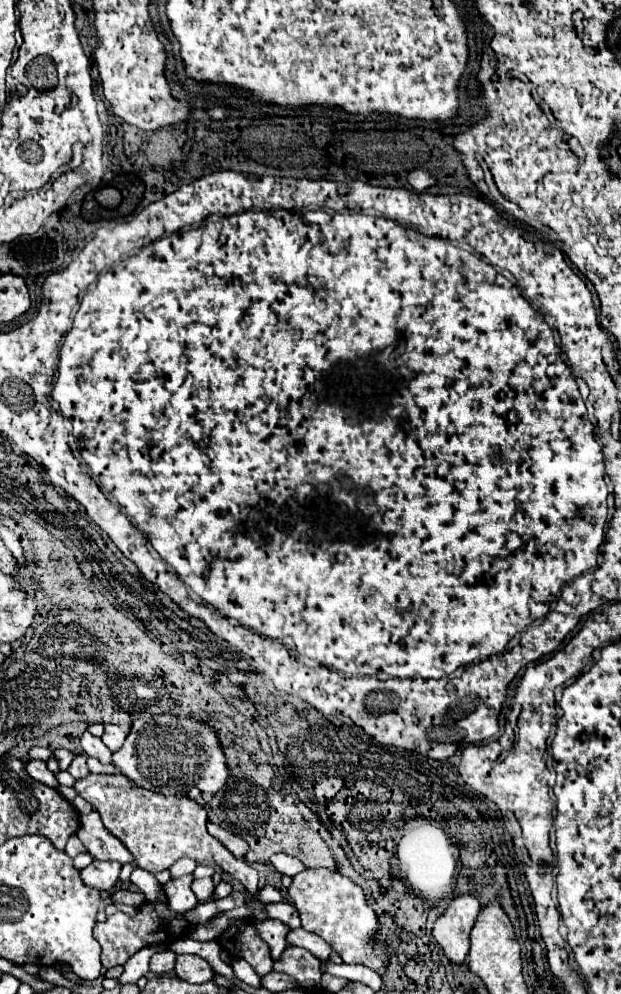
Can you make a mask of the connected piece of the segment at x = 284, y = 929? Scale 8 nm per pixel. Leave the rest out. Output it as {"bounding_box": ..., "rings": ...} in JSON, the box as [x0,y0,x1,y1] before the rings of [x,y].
{"bounding_box":[253,919,289,961],"rings":[[[267,919],[267,921],[253,921],[253,925],[257,927],[257,931],[263,935],[263,939],[267,941],[267,945],[271,947],[271,957],[273,961],[281,959],[281,953],[285,951],[287,943],[285,943],[285,935],[289,933],[289,927],[283,925],[277,919]]]}

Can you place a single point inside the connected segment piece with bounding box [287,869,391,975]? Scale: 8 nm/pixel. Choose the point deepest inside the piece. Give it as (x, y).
(330, 905)

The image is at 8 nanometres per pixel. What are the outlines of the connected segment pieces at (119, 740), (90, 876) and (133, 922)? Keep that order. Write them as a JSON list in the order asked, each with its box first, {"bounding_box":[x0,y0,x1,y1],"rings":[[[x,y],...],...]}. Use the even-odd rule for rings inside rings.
[{"bounding_box":[101,725,127,751],"rings":[[[105,725],[105,733],[101,739],[111,751],[117,751],[123,745],[125,737],[127,737],[127,733],[119,725]]]},{"bounding_box":[81,861,121,891],"rings":[[[93,861],[89,867],[81,871],[81,879],[85,885],[95,887],[99,891],[111,891],[117,877],[119,877],[121,865],[117,861]]]},{"bounding_box":[93,901,193,967],"rings":[[[145,901],[135,909],[133,915],[125,915],[117,911],[115,915],[107,917],[105,923],[95,923],[93,935],[101,945],[101,963],[109,967],[125,965],[125,961],[143,947],[149,945],[171,945],[173,941],[185,937],[193,925],[185,917],[185,913],[173,911],[167,901]]]}]

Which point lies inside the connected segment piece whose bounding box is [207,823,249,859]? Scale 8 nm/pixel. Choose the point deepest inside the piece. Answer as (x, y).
(237, 846)

